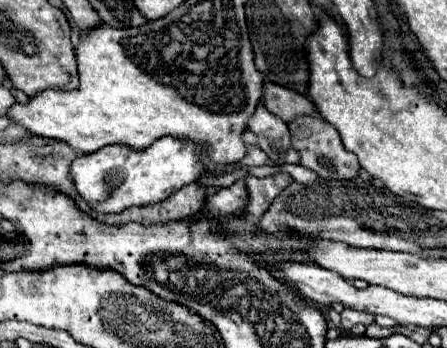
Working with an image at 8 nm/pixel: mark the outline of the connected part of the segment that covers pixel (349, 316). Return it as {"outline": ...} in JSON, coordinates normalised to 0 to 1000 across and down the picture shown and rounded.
{"outline":[[[772,885],[767,897],[763,897],[763,943],[767,948],[781,948],[781,943],[790,943],[794,931],[817,931],[817,937],[826,937],[826,931],[834,931],[834,902],[826,902],[826,897],[794,897],[794,891],[781,891],[781,885]]]}

